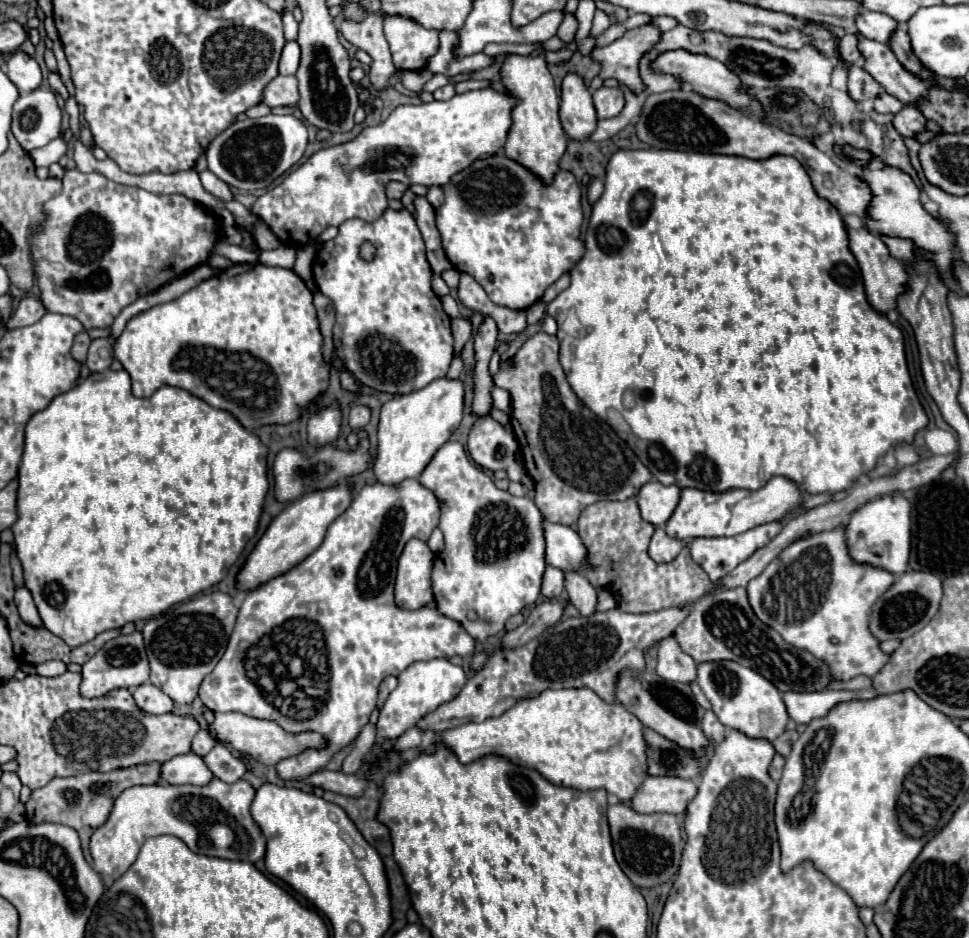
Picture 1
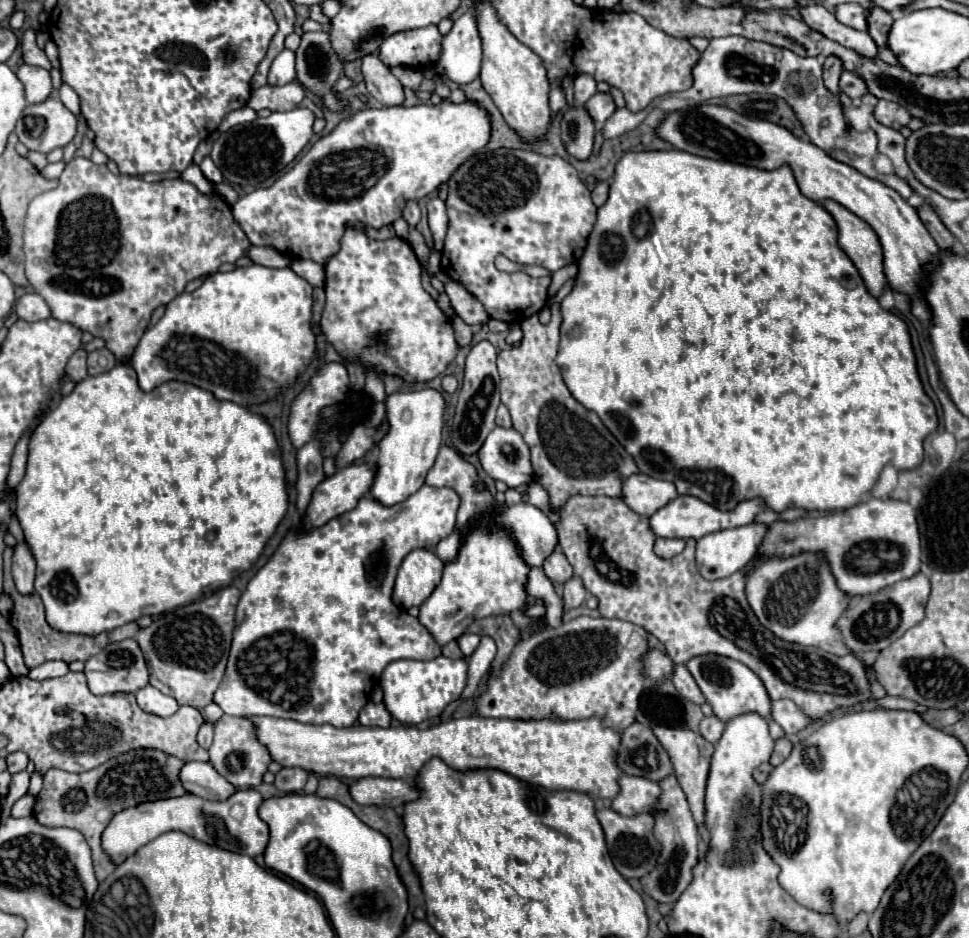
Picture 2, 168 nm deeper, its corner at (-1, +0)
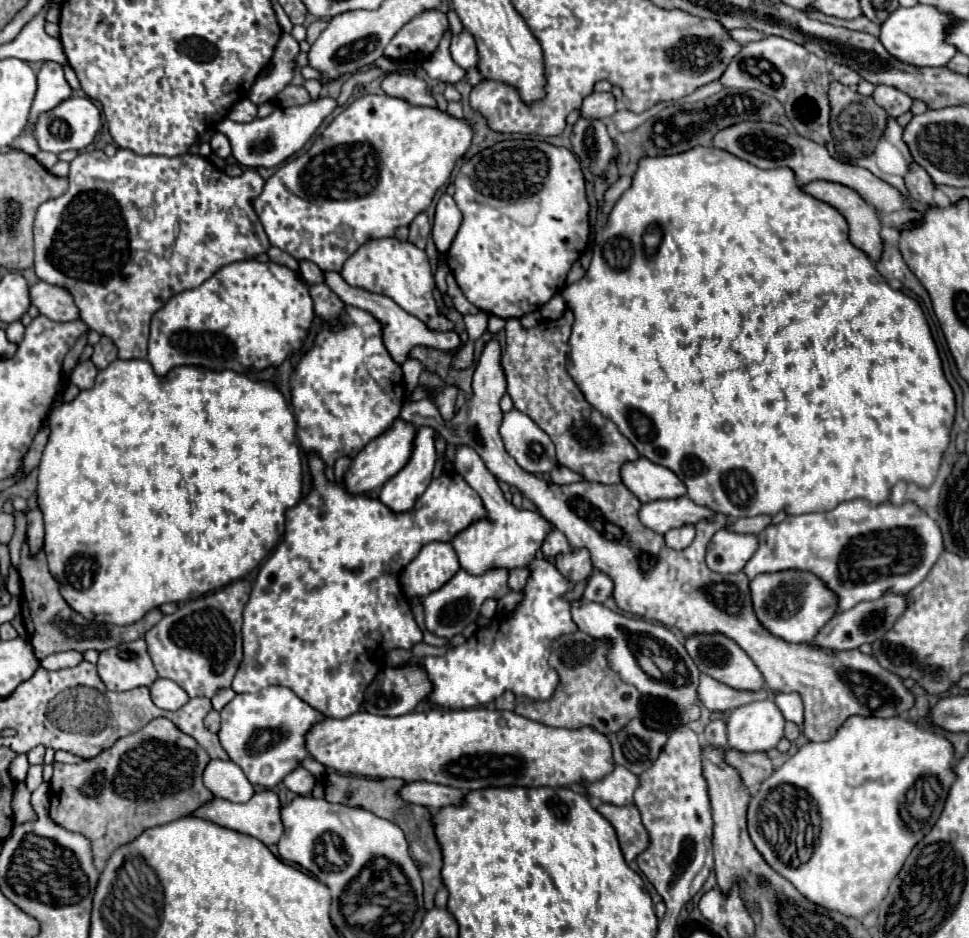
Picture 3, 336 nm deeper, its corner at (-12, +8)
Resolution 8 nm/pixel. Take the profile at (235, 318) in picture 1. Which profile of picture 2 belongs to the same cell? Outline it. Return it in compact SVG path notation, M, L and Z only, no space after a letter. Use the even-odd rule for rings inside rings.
M253 264L253 266L247 266L247 268L235 268L233 272L217 272L217 274L207 276L203 280L203 284L195 292L183 292L177 298L173 298L165 306L165 314L161 316L161 320L155 326L147 328L145 334L143 334L143 338L139 340L139 344L137 344L137 348L135 348L133 356L131 356L131 366L137 372L141 390L149 392L149 390L161 386L163 382L181 380L181 382L189 382L189 384L195 384L195 386L199 386L203 390L213 392L213 396L217 400L231 400L231 402L237 402L241 406L251 406L251 404L261 404L261 402L271 400L283 388L291 386L291 382L297 378L299 372L305 370L305 366L309 364L309 360L315 354L315 334L311 332L311 324L309 324L311 322L311 304L313 304L311 292L313 292L311 284L307 280L301 280L301 276L297 276L291 268L275 270L275 268Z

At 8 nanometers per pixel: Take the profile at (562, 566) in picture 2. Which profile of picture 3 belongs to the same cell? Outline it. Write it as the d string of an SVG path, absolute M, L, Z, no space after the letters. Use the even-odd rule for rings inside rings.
M554 528L554 530L548 534L548 540L544 540L544 544L542 544L542 554L544 554L544 558L552 560L552 558L556 558L558 554L568 554L568 552L570 552L570 544L568 544L566 536L564 536L560 530Z

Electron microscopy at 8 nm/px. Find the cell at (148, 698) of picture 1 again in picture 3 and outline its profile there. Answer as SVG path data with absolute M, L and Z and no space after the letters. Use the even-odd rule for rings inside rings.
M158 678L150 686L150 696L152 696L154 704L162 710L178 710L190 700L188 694L176 682L166 680L166 678Z

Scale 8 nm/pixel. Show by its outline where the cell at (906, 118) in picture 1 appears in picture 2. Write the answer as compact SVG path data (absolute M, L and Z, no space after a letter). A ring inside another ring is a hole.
M879 100L873 110L873 116L877 122L881 122L889 128L895 128L895 130L901 130L911 120L911 114L903 106L889 102L889 100Z

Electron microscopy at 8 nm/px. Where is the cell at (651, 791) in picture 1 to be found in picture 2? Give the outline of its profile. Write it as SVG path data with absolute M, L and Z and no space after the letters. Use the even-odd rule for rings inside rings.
M623 774L619 778L619 792L611 800L611 808L619 812L621 816L635 816L641 812L651 812L659 794L661 794L659 784L639 778L639 776Z

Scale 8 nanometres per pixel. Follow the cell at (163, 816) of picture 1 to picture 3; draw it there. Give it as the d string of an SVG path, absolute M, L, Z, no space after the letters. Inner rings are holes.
M272 790L254 792L254 796L244 804L234 804L234 802L228 802L228 800L222 800L222 798L212 798L210 802L202 804L196 812L192 812L192 816L198 816L198 818L210 820L210 822L214 822L218 826L236 830L240 834L248 834L252 838L258 838L266 846L278 844L278 840L280 840L280 836L284 832L282 820L280 820L280 800Z

